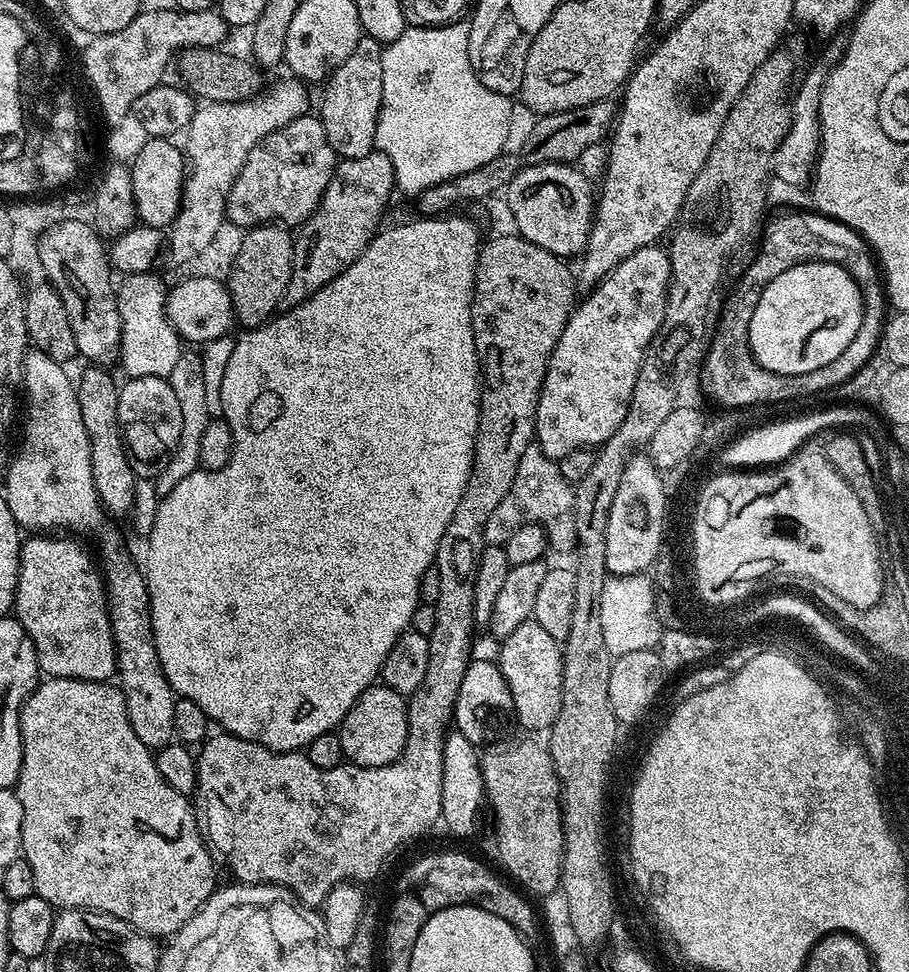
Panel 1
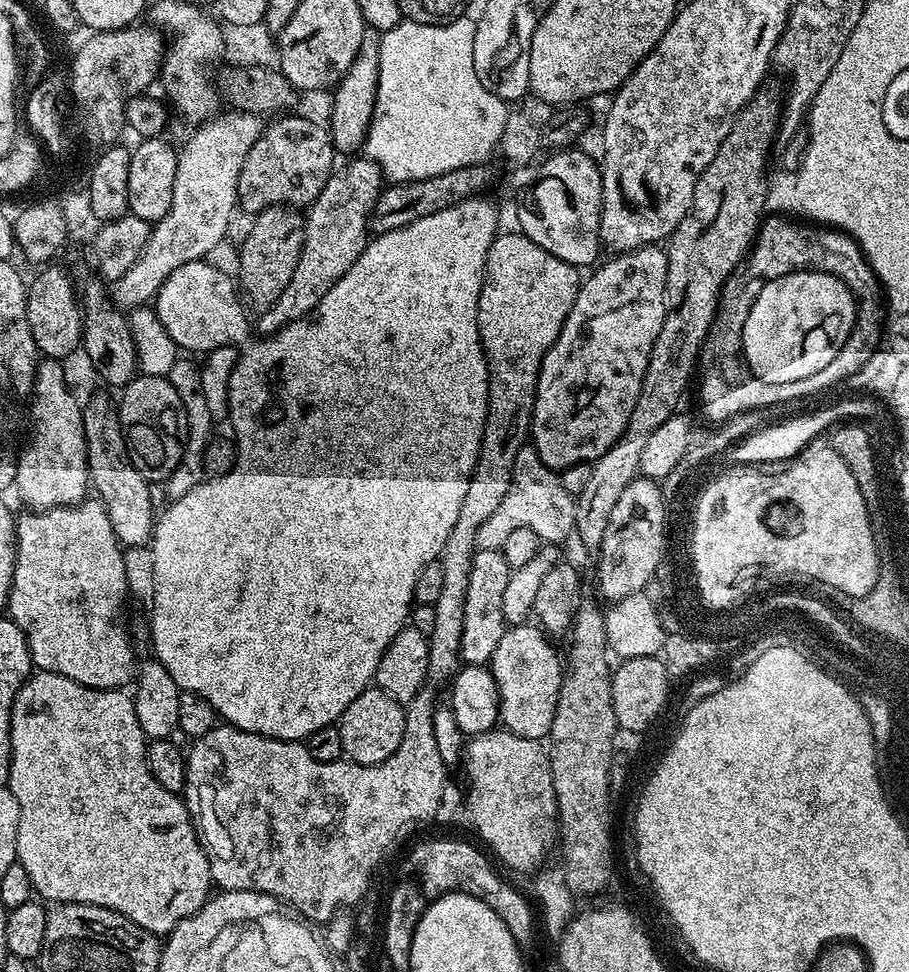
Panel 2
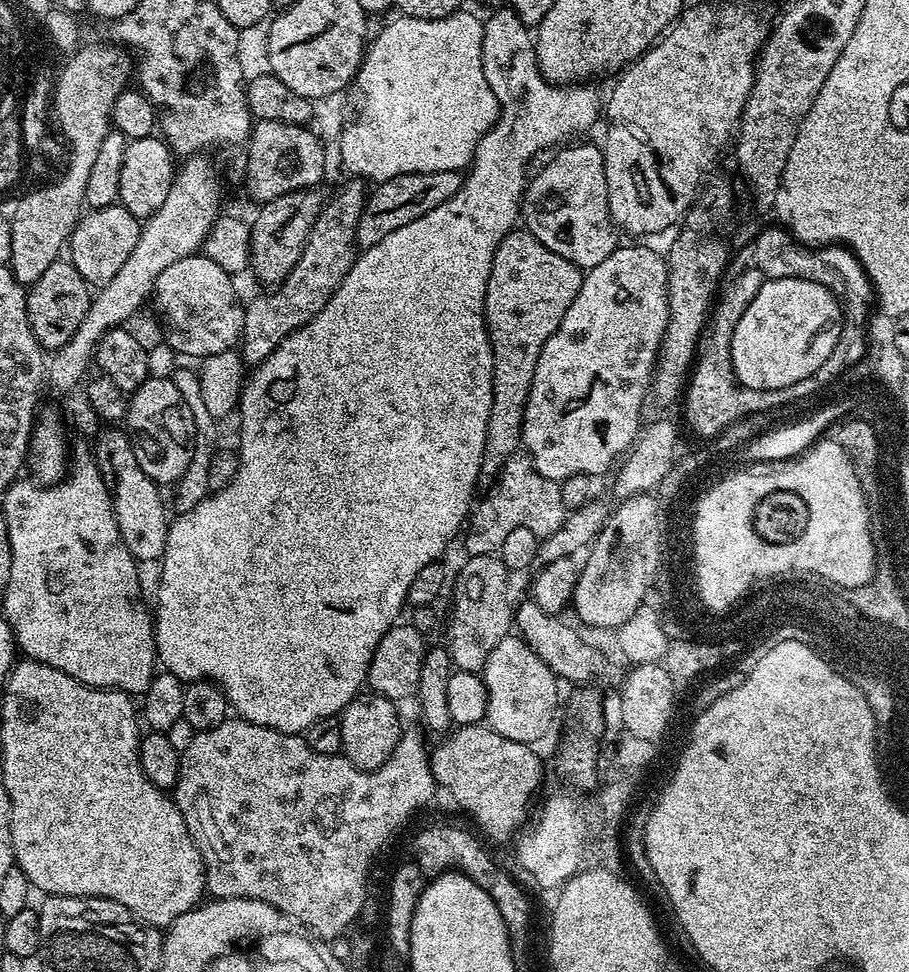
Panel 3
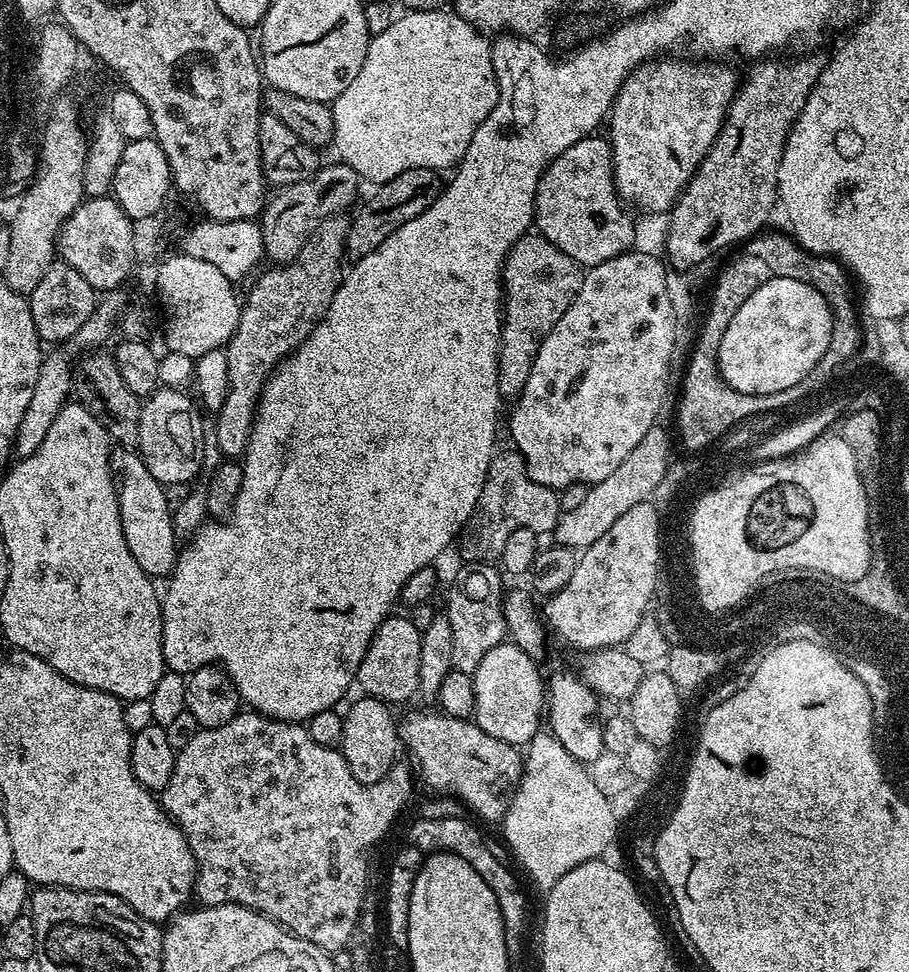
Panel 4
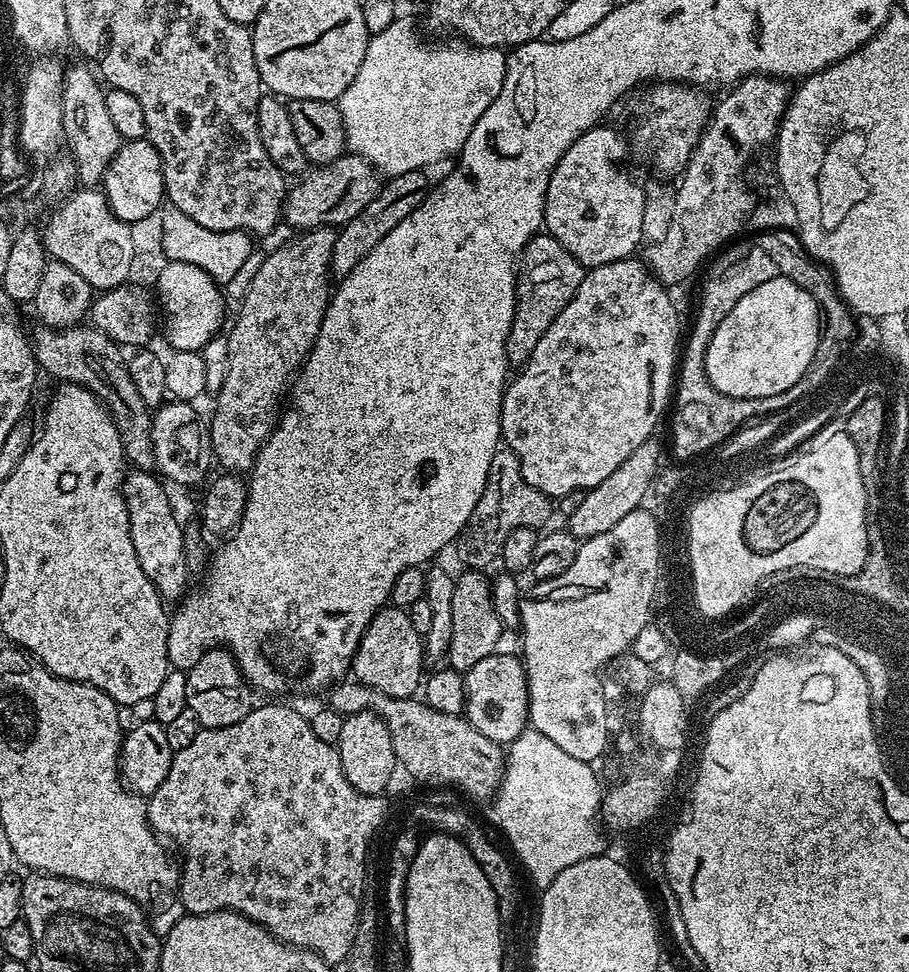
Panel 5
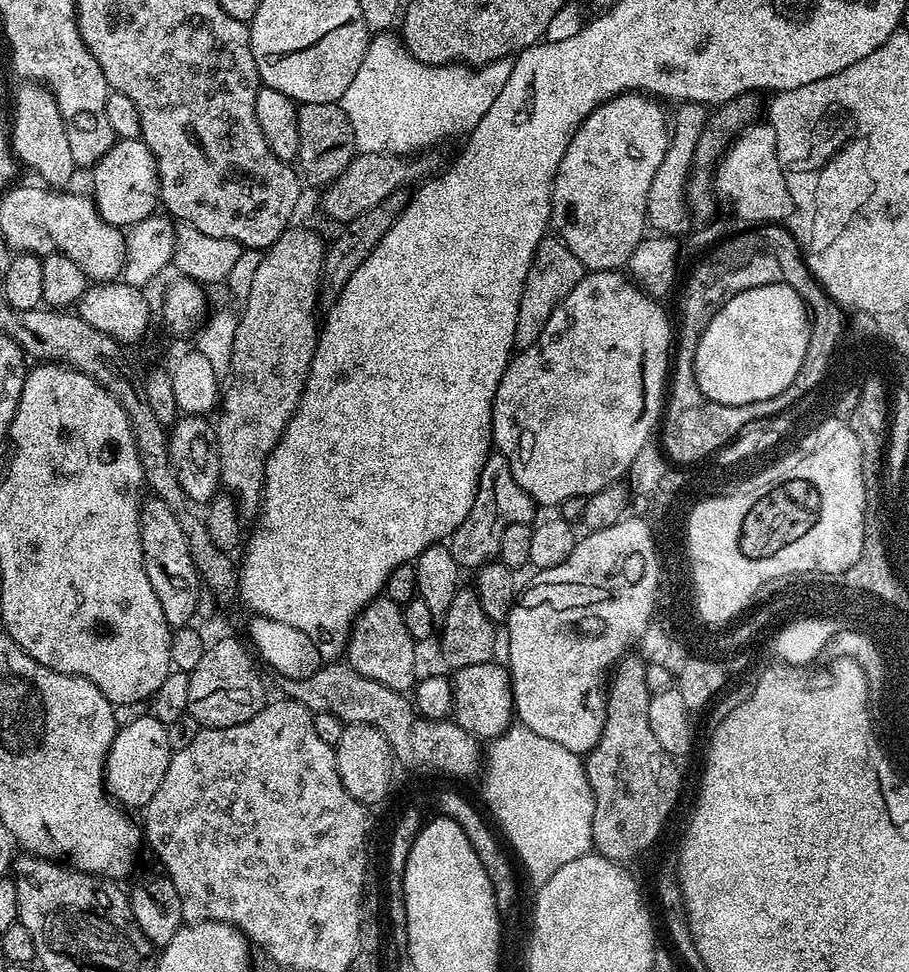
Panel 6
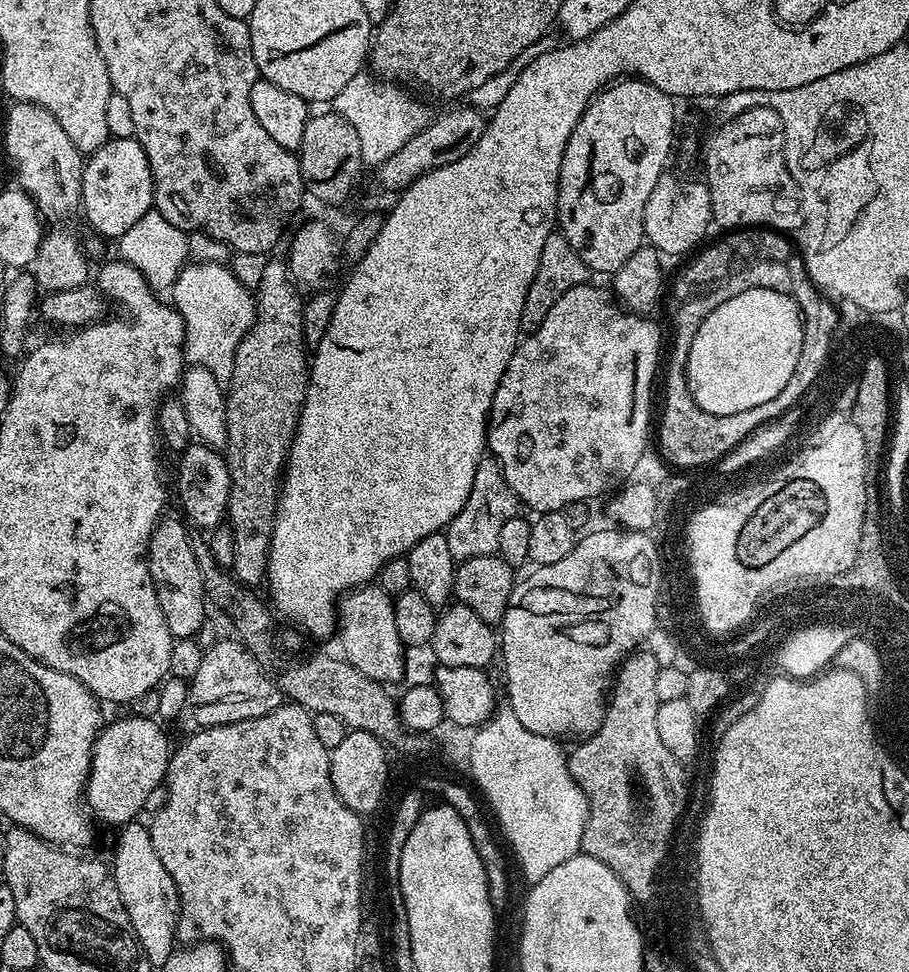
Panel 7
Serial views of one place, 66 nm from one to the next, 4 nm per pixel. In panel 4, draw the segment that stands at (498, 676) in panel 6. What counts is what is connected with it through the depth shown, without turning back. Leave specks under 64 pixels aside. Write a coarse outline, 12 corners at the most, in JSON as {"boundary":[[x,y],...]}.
{"boundary":[[515,642],[470,675],[474,722],[527,745],[542,728],[546,680]]}

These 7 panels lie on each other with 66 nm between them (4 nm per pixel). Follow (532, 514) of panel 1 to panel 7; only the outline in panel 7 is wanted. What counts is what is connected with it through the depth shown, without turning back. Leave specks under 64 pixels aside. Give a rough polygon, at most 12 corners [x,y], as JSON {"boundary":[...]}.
{"boundary":[[495,456],[474,470],[466,506],[444,532],[454,560],[497,555],[517,516]]}

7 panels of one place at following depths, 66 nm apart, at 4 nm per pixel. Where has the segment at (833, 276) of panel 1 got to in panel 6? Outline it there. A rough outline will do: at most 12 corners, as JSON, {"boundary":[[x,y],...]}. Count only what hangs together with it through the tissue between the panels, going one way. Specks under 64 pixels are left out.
{"boundary":[[783,282],[724,301],[696,388],[722,406],[790,386],[812,321]]}

